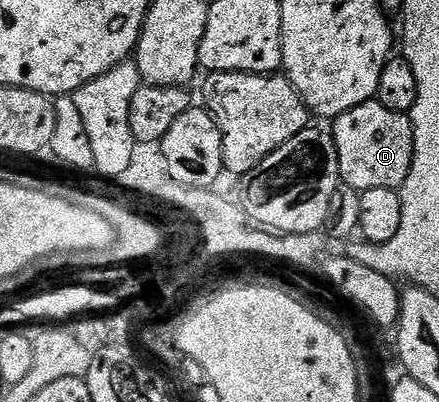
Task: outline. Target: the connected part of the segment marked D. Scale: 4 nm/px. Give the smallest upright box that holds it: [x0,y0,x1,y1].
[331,101,415,191]

